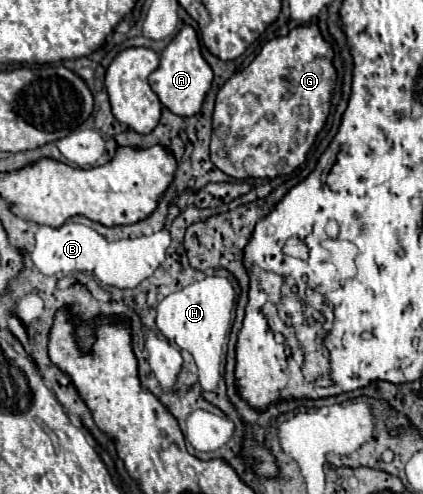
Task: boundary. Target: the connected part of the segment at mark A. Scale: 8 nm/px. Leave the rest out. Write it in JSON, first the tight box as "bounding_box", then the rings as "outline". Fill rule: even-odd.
{"bounding_box":[149,25,213,117],"outline":[[[189,25],[181,27],[181,31],[171,39],[171,43],[161,53],[159,67],[149,75],[149,83],[151,83],[153,91],[159,95],[161,103],[171,113],[181,115],[181,117],[191,117],[191,115],[199,113],[201,103],[211,87],[211,81],[213,81],[213,71],[201,55],[201,47],[199,47],[195,29]]]}

